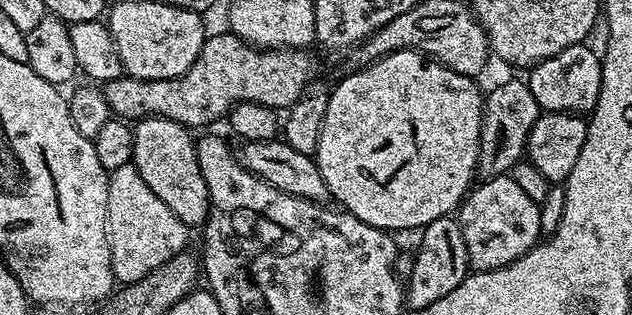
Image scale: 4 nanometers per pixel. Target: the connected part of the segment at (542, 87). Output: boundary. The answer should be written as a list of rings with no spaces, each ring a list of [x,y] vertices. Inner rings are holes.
[[[584,43],[570,45],[570,49],[562,49],[562,53],[554,53],[554,57],[546,57],[546,61],[531,68],[527,72],[526,82],[541,112],[567,111],[583,116],[596,107],[598,93],[602,89],[602,59]]]

